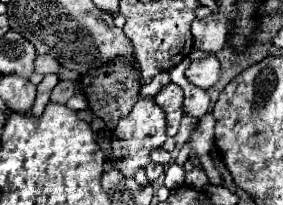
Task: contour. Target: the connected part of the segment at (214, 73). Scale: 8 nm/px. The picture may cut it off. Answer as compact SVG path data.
M210 56L204 60L194 60L186 68L186 78L190 84L194 84L202 90L208 90L220 78L220 62L216 60L216 56Z

